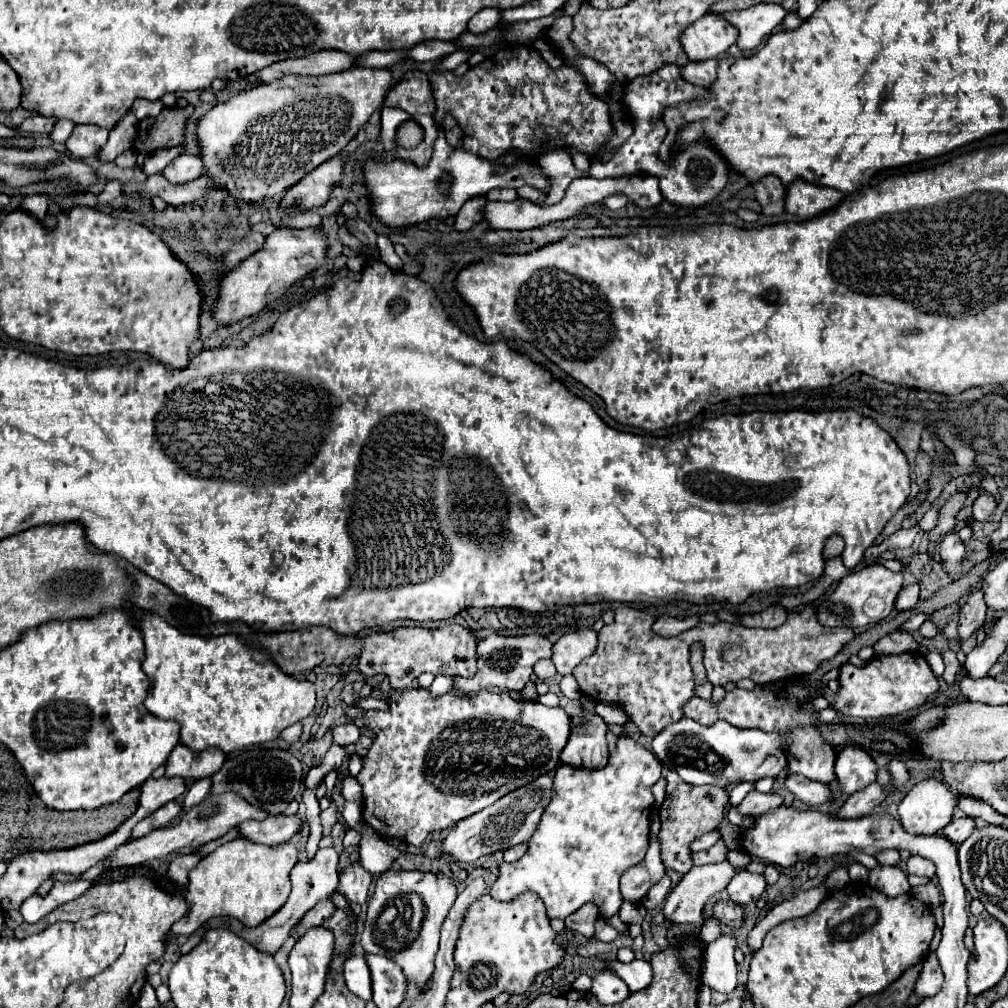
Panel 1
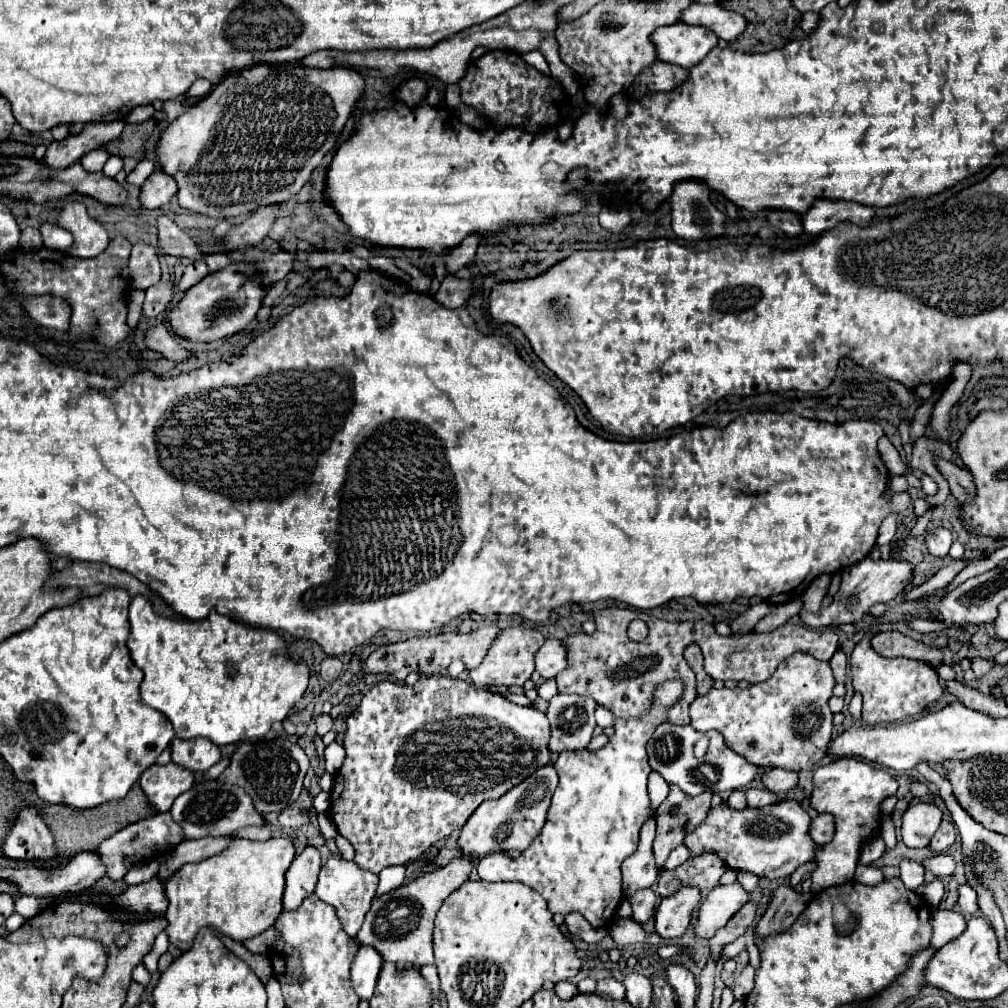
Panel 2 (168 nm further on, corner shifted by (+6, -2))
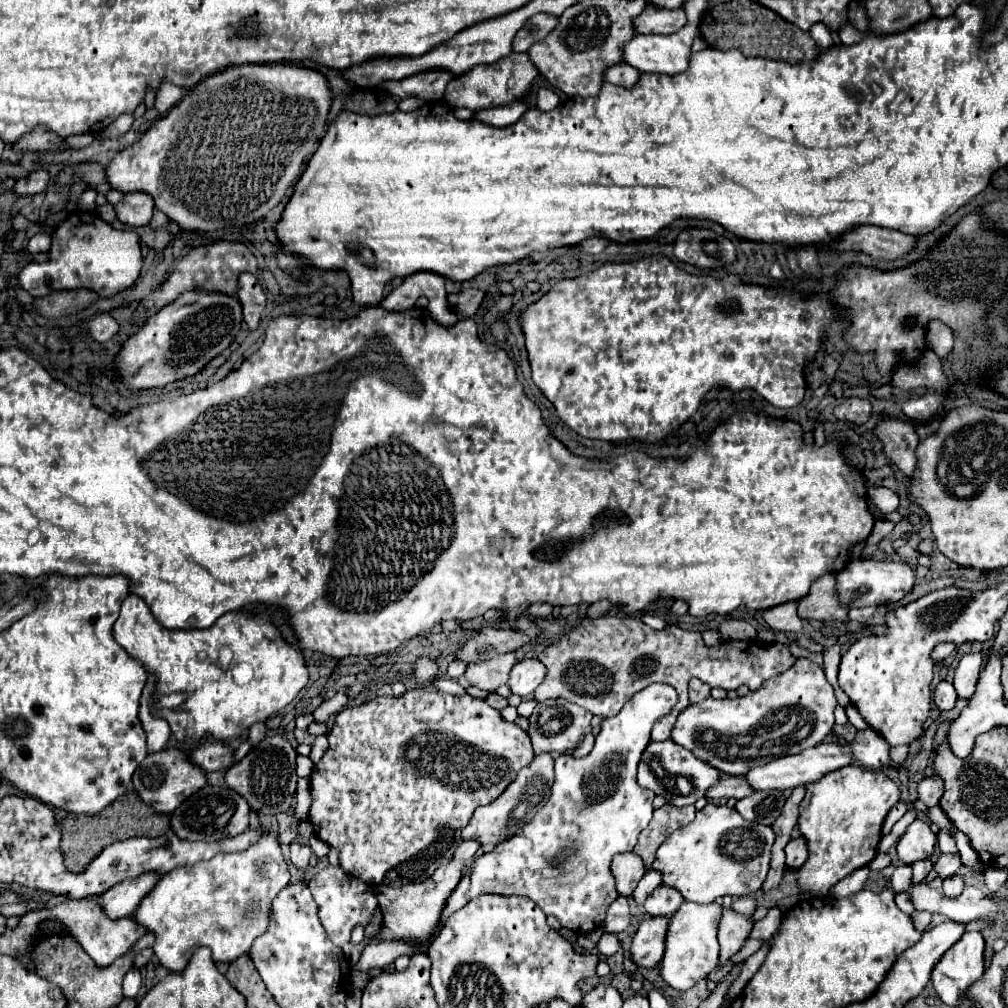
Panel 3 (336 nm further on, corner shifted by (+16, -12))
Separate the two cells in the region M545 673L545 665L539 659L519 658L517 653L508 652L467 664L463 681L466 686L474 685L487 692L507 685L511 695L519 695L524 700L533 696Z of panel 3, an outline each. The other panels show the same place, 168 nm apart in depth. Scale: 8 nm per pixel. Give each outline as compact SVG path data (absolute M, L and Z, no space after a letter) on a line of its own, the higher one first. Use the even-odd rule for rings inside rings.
M508 652L477 663L469 663L463 681L466 686L474 685L478 689L494 692L501 685L507 685L510 670L518 658L517 653Z
M518 658L517 663L510 670L507 686L510 687L511 695L519 695L522 700L532 697L535 689L543 681L546 668L539 659Z

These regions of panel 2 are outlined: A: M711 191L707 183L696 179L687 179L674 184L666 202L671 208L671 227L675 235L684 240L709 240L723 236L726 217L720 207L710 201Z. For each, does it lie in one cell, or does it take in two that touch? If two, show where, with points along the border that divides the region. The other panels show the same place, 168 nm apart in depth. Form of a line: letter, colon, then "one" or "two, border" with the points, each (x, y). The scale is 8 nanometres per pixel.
A: one

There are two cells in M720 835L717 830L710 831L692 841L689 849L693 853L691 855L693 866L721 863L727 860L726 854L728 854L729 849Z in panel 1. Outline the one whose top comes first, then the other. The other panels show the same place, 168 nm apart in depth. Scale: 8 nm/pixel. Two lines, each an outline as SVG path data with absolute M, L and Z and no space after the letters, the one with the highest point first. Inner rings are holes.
M717 830L702 835L702 837L692 841L689 845L690 852L694 854L712 847L712 845L716 844L721 838L720 835L721 834Z
M720 838L712 847L691 855L693 866L703 866L726 861L728 851L729 849L725 845L725 842Z

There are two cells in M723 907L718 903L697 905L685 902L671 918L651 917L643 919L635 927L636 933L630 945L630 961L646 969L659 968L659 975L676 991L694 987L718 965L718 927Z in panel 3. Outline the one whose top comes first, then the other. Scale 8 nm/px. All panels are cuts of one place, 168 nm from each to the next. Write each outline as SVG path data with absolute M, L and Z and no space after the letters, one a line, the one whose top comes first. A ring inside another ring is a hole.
M685 902L669 918L668 931L665 934L665 951L659 963L659 975L676 991L686 991L694 987L699 979L704 979L718 965L719 944L718 927L723 907L718 903L697 905Z
M651 917L643 919L635 927L636 933L630 945L630 961L646 969L659 968L665 951L665 934L669 918Z

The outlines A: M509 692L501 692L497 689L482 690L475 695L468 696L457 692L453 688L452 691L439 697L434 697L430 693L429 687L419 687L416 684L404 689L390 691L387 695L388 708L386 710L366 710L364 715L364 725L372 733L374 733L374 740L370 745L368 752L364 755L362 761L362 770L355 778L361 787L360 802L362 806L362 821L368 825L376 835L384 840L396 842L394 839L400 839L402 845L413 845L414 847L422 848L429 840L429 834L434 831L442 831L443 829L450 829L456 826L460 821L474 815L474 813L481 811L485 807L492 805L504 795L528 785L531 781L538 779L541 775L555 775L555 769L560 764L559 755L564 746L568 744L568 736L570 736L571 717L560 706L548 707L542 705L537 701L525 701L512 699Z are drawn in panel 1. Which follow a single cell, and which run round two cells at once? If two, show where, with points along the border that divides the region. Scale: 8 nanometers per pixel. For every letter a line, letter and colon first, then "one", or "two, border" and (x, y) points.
A: one

